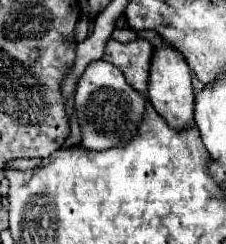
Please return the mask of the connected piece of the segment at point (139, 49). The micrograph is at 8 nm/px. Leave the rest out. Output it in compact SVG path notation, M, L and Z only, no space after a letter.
M108 39L102 59L116 65L136 91L140 91L142 95L146 93L152 59L152 45L146 39L136 39L130 43Z

